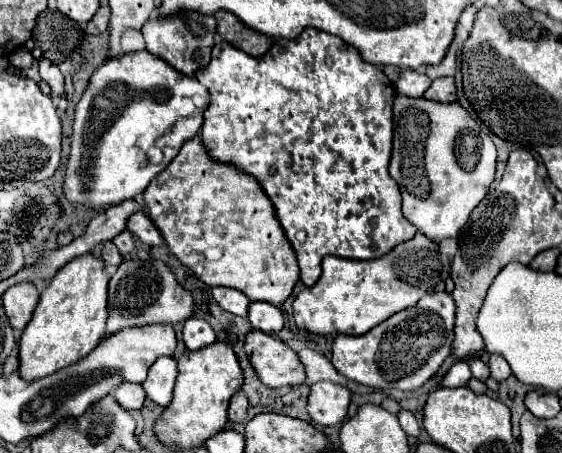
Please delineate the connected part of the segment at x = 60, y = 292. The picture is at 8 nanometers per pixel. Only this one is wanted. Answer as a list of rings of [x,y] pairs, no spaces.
[[[92,254],[80,256],[72,262],[68,262],[60,272],[50,280],[50,284],[42,290],[40,302],[32,314],[32,320],[28,322],[26,330],[22,332],[22,338],[18,342],[18,374],[26,382],[36,382],[40,378],[46,378],[66,366],[72,366],[86,358],[102,340],[104,328],[106,328],[106,288],[108,288],[108,276],[104,274],[104,262],[100,258],[94,258]]]

